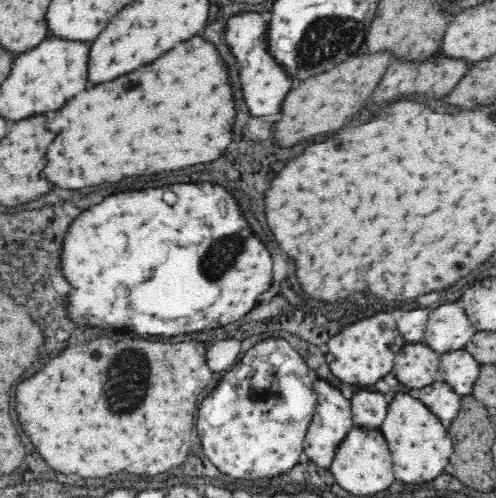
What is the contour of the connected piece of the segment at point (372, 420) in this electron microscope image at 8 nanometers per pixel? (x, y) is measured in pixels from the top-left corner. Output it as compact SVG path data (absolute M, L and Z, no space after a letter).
M359 390L354 392L349 400L352 402L352 418L356 426L364 428L380 426L388 410L388 402L380 392Z

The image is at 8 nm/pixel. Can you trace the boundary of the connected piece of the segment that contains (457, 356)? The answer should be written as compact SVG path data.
M464 348L439 355L439 379L452 387L461 397L473 394L474 382L480 372L480 363Z

